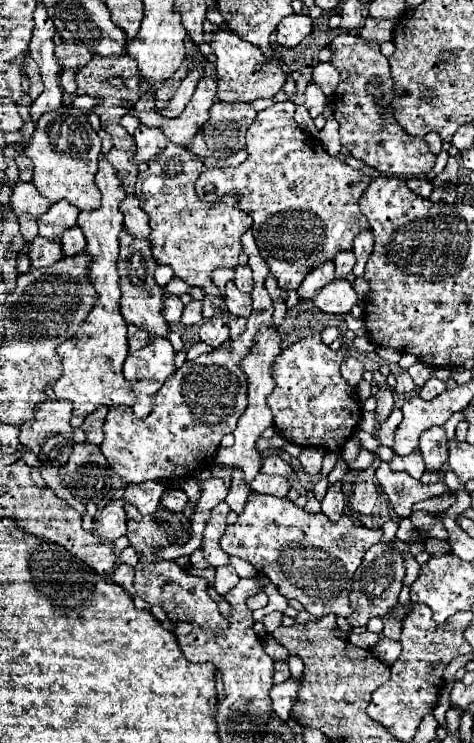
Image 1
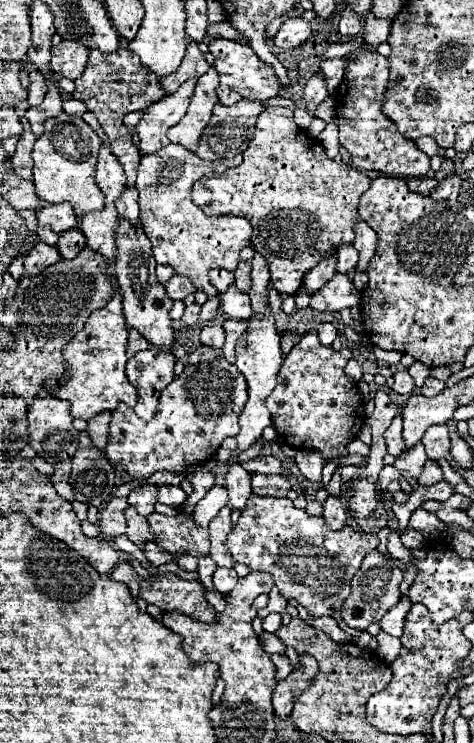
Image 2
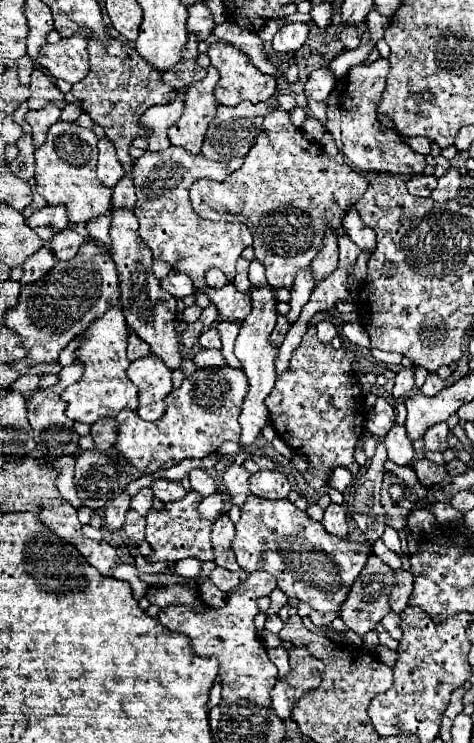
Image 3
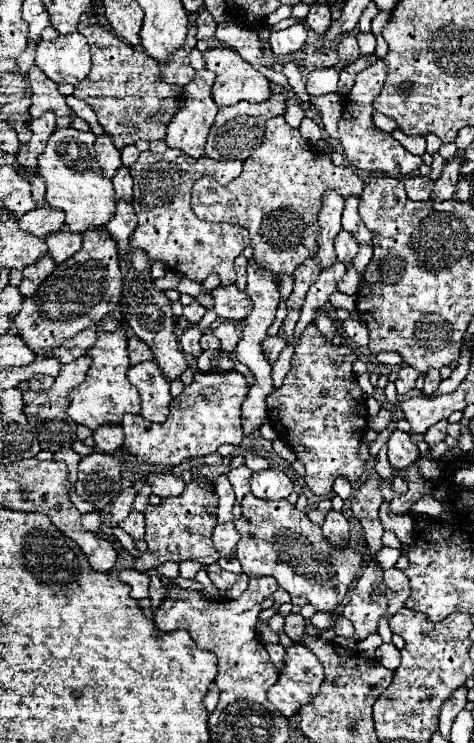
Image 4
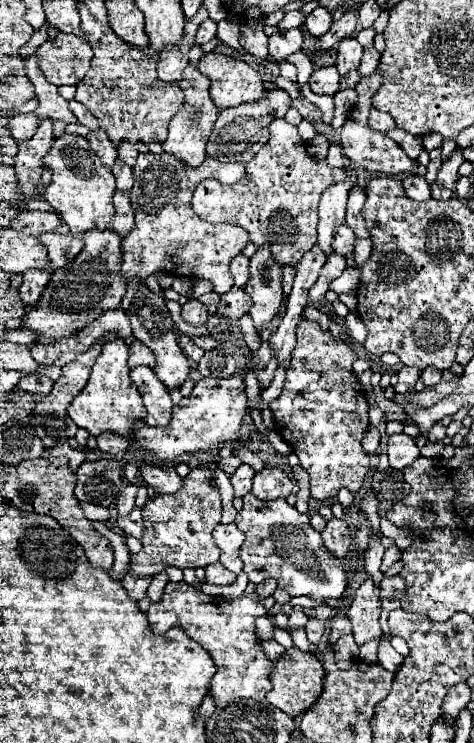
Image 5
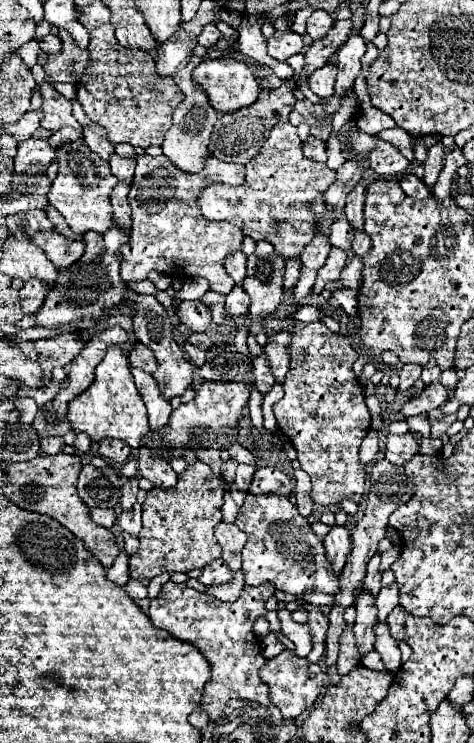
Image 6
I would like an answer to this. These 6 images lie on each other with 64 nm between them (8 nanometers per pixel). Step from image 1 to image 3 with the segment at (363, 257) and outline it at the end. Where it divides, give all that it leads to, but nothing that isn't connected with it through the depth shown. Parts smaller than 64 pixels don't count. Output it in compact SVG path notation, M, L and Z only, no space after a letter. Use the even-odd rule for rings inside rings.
M350 206L346 210L346 216L344 216L342 224L344 224L344 230L348 232L348 236L352 238L352 242L356 242L362 250L370 250L372 252L376 248L376 234L372 232L372 228L368 228L360 220L360 216L358 216L354 206Z

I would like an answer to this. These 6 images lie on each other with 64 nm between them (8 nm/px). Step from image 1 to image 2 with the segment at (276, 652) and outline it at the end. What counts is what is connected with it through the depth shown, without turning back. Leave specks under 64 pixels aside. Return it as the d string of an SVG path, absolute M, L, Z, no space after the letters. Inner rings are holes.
M264 632L262 634L262 646L264 646L264 650L266 652L280 652L280 654L284 654L286 652L286 646L282 644L282 640L278 638L278 636L274 636L274 634L268 634L268 632Z

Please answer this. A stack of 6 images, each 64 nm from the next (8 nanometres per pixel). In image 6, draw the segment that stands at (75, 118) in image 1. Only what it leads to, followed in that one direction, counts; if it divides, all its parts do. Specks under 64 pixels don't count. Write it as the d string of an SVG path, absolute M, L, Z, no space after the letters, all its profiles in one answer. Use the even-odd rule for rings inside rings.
M76 142L58 148L56 162L58 162L58 176L52 182L48 202L66 218L68 226L76 234L84 234L88 230L106 232L108 228L112 228L114 220L112 220L110 194L118 184L118 180L112 176L108 162L92 154L92 150L86 144L76 144Z

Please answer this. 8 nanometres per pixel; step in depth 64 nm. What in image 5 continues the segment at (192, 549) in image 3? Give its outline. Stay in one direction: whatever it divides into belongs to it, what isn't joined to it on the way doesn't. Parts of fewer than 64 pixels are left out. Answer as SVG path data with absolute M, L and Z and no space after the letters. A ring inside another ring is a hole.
M204 466L192 468L182 482L184 484L176 494L154 494L142 508L144 534L140 540L144 548L130 556L130 572L138 578L152 578L168 566L176 566L180 570L204 568L220 556L212 530L220 524L222 506L212 472Z

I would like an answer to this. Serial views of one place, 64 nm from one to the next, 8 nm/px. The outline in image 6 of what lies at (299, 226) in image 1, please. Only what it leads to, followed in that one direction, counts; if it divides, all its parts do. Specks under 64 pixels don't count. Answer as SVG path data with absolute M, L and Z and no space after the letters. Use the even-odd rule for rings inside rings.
M276 124L266 140L266 144L260 148L260 152L246 164L246 184L232 188L224 184L210 184L202 194L200 194L200 210L208 220L228 220L236 224L246 236L250 236L254 242L266 240L274 244L276 252L280 256L290 258L290 256L300 256L300 252L306 248L306 244L312 240L312 212L308 208L310 200L324 194L328 186L336 180L336 172L330 170L326 164L306 160L302 154L302 142L296 134L296 128L292 124Z

